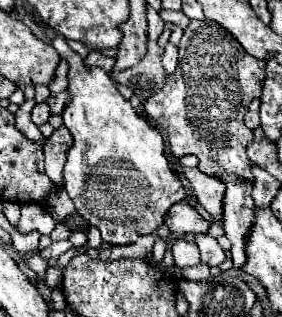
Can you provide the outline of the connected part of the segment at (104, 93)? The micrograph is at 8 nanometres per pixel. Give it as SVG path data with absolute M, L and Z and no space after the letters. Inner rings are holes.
M60 35L52 45L70 65L70 103L62 119L74 137L74 145L64 165L64 189L74 201L76 211L92 227L100 229L106 243L134 243L140 235L154 233L162 227L168 209L180 203L186 191L170 169L160 131L132 109L130 101L118 93L110 75L102 69L88 71L82 57L74 53Z

